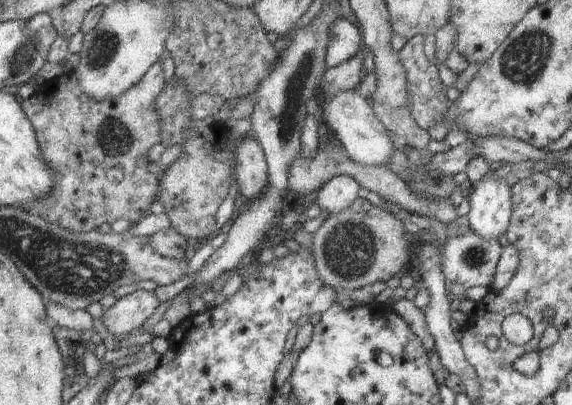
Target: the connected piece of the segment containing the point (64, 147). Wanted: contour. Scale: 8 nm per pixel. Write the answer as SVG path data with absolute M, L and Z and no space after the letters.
M158 60L140 82L124 94L111 101L99 103L81 90L76 73L71 72L50 81L45 80L33 96L22 102L22 110L31 122L43 157L53 170L55 182L51 194L37 202L37 214L46 222L58 223L63 229L73 233L94 231L102 224L112 224L119 218L136 224L150 214L151 204L158 200L159 176L147 172L146 167L151 163L147 160L147 152L151 146L161 142L159 116L155 111L154 101L165 82Z

